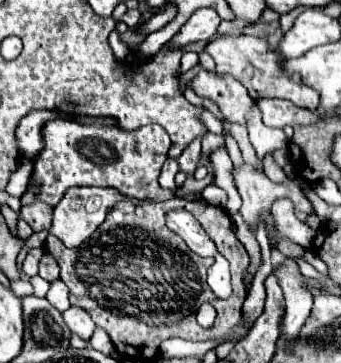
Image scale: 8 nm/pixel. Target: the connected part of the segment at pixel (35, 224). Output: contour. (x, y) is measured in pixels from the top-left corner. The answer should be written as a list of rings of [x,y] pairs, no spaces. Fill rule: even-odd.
[[[36,202],[26,206],[26,211],[20,211],[20,218],[30,224],[34,232],[48,230],[52,226],[53,207],[44,202]]]

